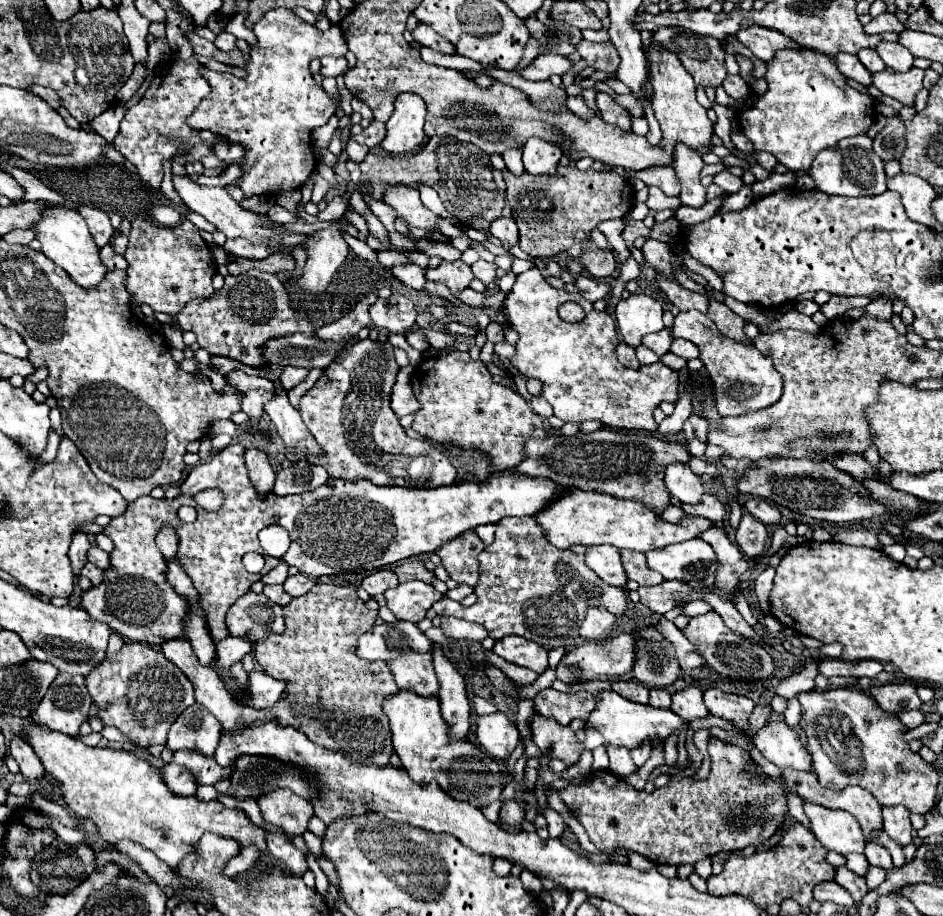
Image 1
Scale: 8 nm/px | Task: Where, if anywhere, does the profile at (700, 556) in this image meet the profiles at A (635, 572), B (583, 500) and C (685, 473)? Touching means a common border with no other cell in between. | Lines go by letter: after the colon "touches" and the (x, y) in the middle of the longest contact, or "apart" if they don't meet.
A: touches (652, 569)
B: touches (673, 543)
C: apart

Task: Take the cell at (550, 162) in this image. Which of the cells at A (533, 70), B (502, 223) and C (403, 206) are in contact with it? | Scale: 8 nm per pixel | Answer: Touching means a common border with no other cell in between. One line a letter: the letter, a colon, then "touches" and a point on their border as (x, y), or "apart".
A: apart
B: apart
C: apart

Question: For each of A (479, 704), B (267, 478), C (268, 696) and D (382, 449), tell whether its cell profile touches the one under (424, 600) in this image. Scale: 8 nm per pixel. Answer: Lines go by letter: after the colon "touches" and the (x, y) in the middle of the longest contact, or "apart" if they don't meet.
A: apart
B: apart
C: apart
D: apart

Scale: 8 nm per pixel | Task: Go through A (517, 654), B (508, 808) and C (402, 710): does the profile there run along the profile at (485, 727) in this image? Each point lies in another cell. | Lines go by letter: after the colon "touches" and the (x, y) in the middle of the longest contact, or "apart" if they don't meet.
A: apart
B: apart
C: touches (488, 754)

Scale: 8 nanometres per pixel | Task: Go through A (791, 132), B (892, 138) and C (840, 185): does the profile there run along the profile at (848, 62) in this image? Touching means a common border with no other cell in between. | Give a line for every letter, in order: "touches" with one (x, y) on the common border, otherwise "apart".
A: touches (838, 69)
B: apart
C: apart

